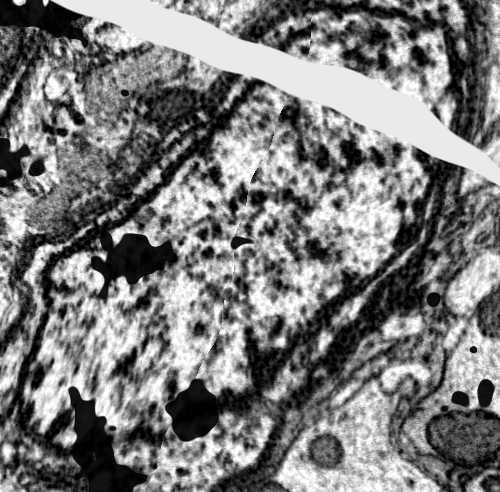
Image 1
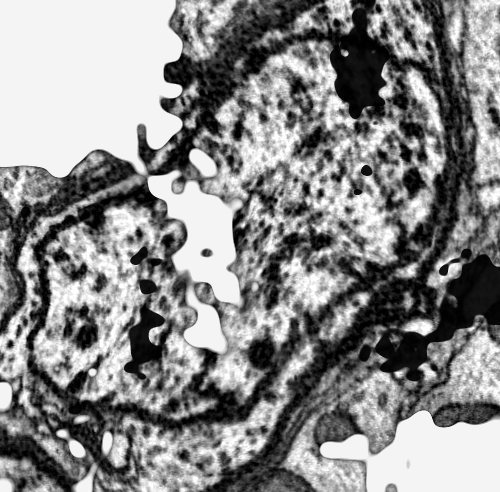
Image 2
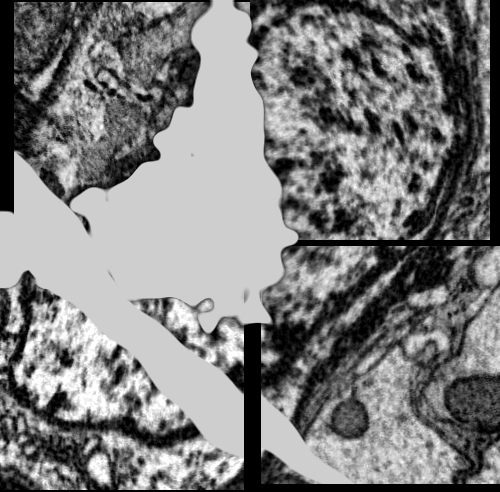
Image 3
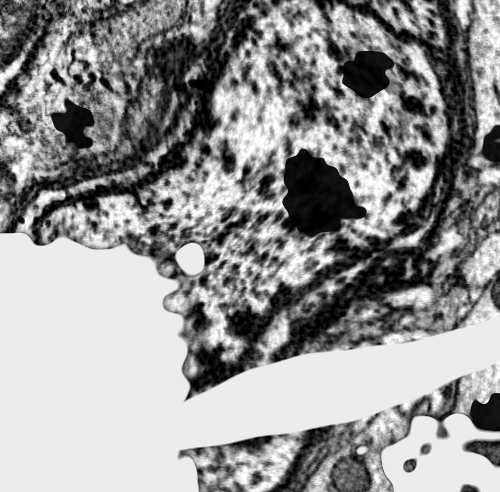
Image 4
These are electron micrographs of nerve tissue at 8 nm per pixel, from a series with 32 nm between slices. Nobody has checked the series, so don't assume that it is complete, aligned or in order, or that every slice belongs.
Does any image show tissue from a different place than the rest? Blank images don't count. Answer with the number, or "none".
none

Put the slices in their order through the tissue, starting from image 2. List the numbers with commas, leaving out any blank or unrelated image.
2, 4, 3, 1

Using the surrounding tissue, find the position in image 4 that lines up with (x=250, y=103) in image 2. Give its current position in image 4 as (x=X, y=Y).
(x=241, y=77)

